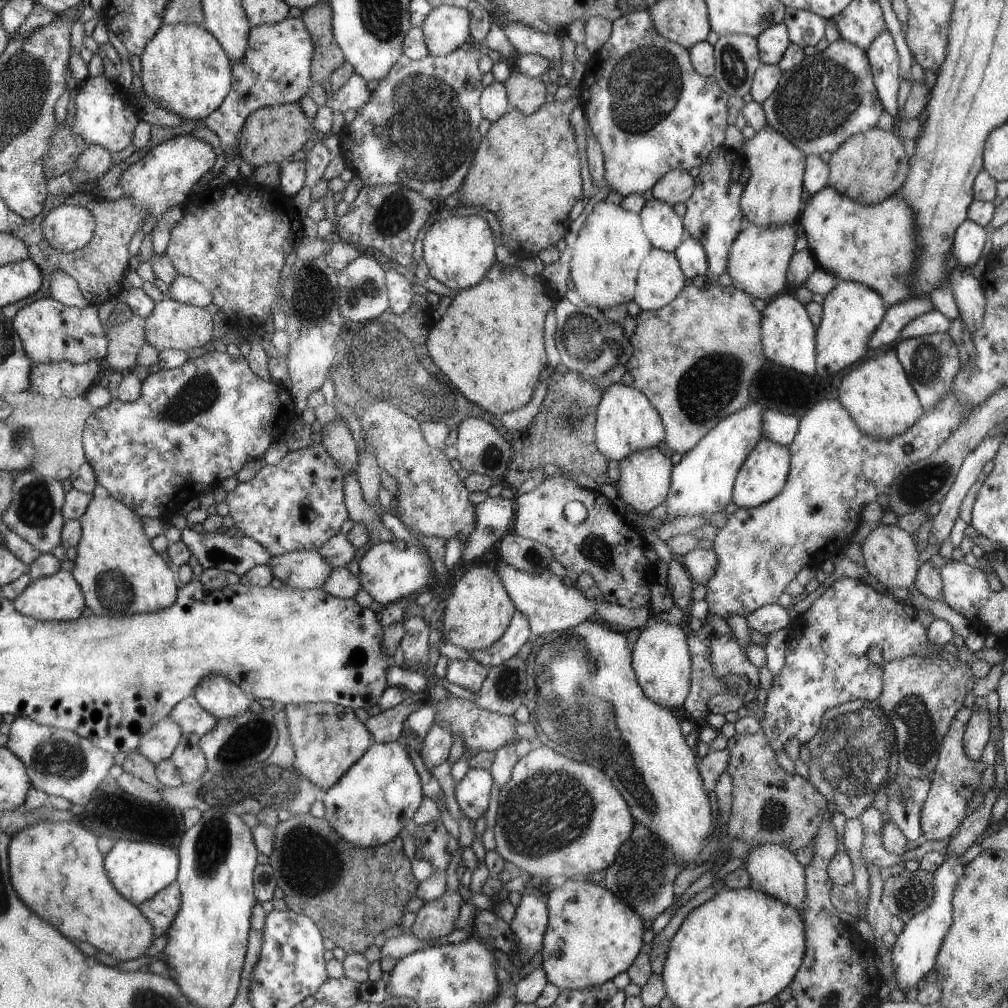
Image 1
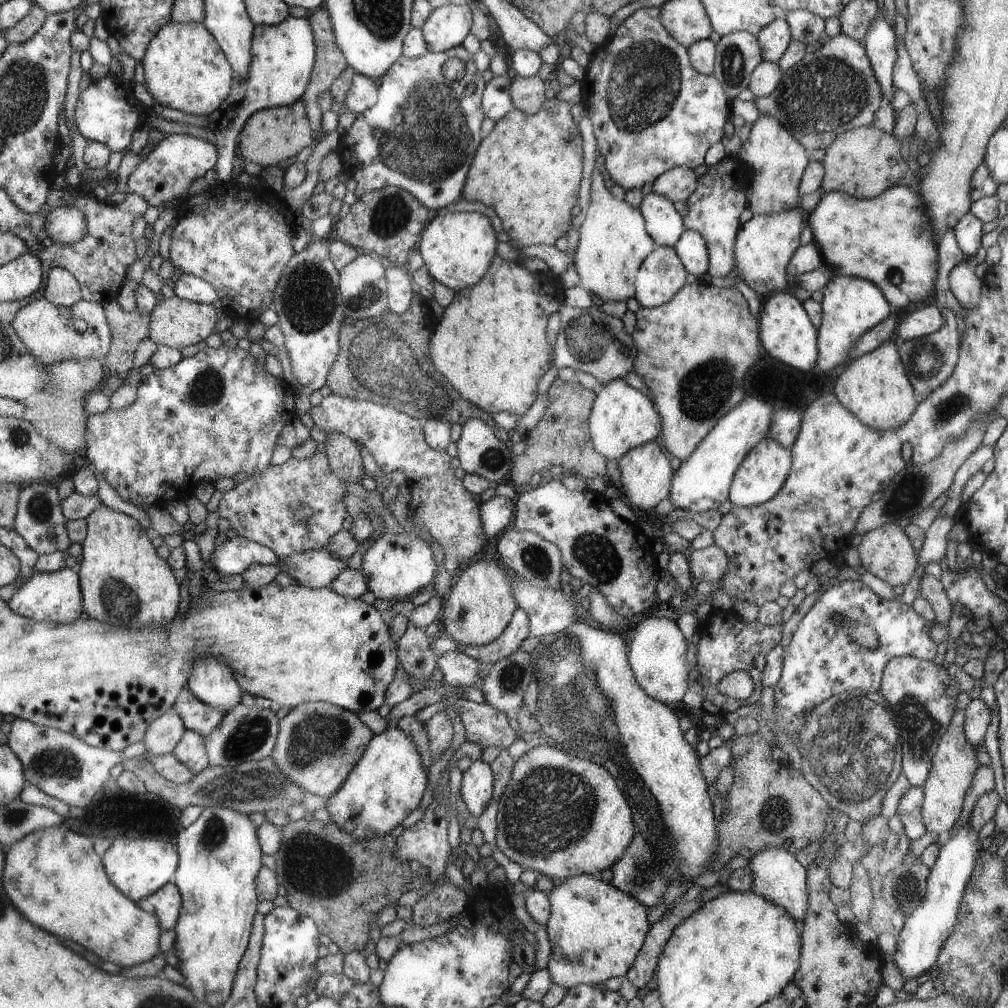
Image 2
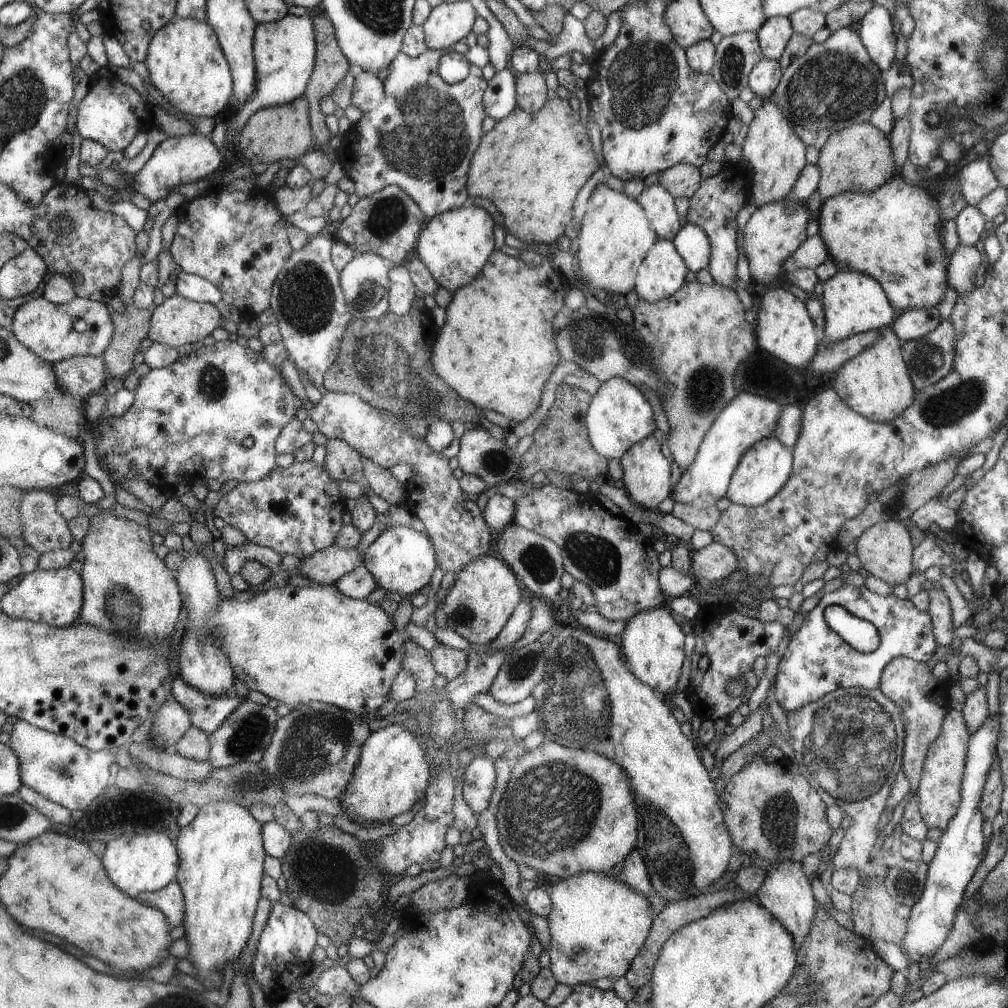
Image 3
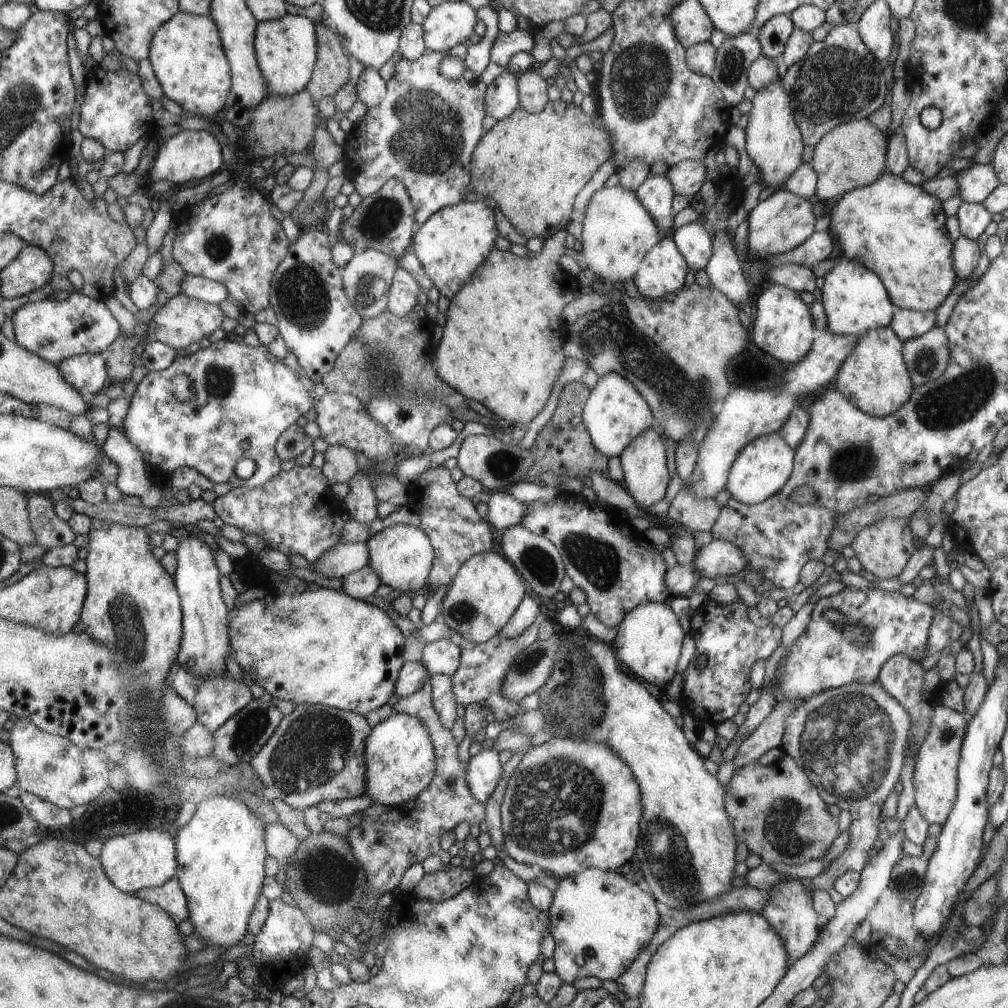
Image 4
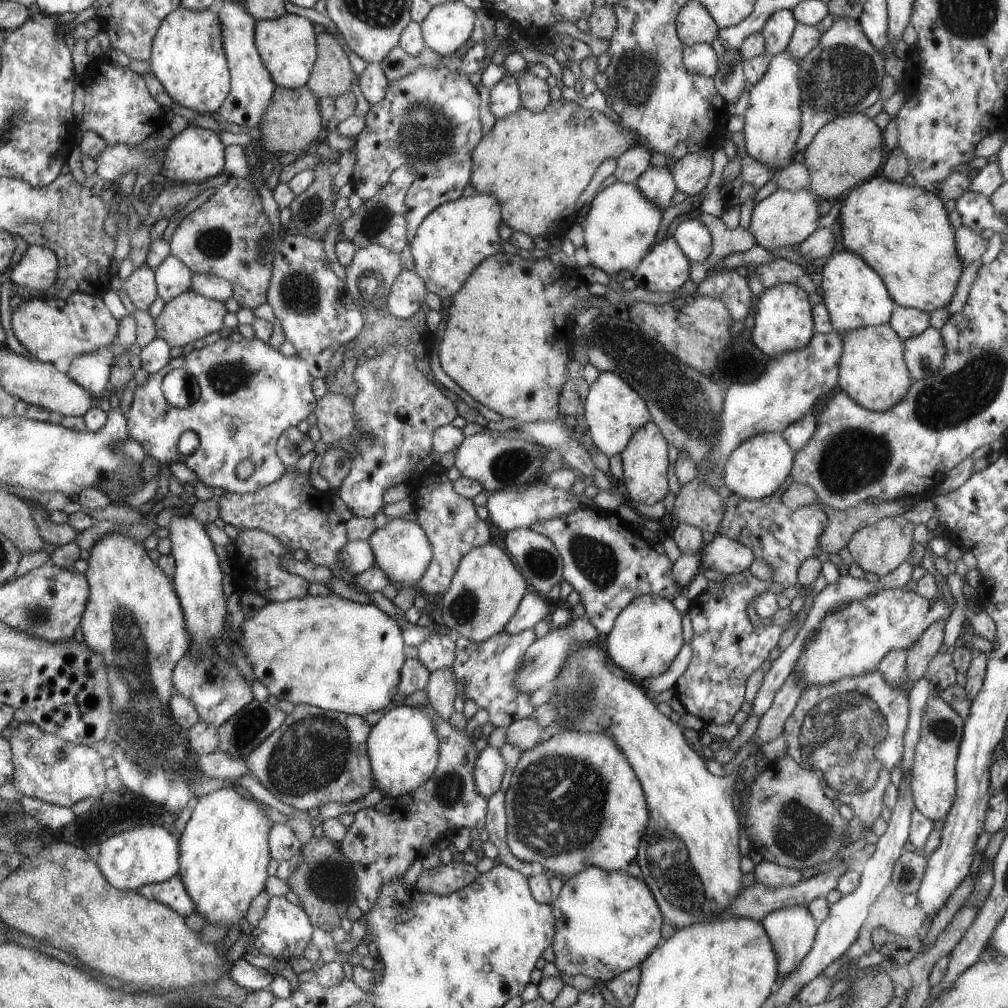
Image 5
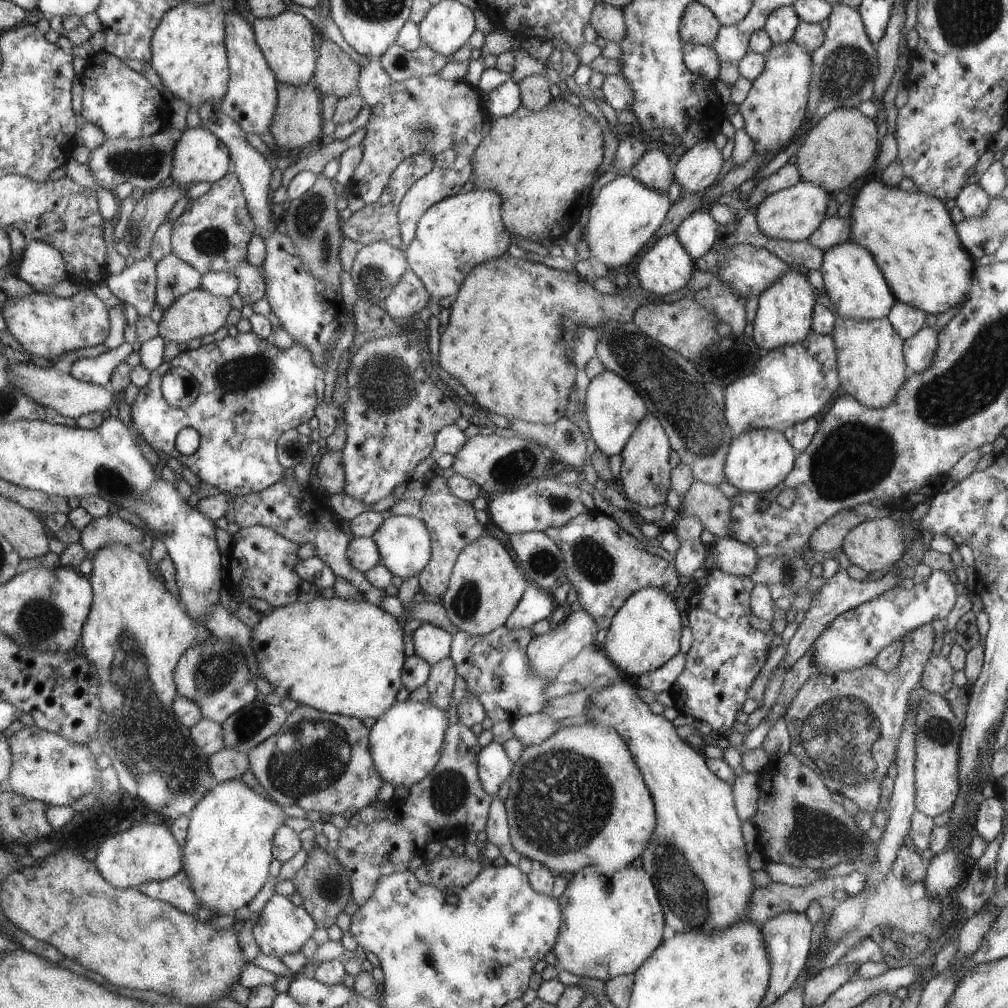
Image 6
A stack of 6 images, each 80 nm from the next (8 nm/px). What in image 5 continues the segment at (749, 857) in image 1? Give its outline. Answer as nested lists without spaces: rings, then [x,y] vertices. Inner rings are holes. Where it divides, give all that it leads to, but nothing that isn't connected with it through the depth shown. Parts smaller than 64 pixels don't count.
[[[799,903],[794,905],[783,905],[778,909],[764,914],[760,920],[763,928],[766,929],[774,952],[778,956],[778,981],[785,979],[794,971],[801,960],[808,954],[813,946],[814,936],[817,934],[817,924],[808,911],[808,905]]]

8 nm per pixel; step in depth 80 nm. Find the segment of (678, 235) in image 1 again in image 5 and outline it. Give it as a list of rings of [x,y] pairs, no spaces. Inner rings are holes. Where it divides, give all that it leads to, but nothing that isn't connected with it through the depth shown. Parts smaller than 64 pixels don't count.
[[[650,166],[634,184],[644,197],[657,205],[661,212],[670,206],[671,195],[676,191],[671,172],[666,168]]]

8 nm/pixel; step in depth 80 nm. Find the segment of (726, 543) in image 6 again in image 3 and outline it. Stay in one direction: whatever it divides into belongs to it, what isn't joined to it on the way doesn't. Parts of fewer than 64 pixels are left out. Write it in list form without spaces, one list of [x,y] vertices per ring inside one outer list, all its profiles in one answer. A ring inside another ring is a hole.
[[[713,541],[690,554],[690,574],[697,583],[713,583],[717,579],[724,579],[737,568],[735,553]]]

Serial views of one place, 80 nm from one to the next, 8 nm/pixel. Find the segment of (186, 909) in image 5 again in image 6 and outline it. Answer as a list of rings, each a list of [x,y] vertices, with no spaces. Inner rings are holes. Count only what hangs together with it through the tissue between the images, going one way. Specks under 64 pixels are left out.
[[[185,871],[176,872],[175,876],[170,876],[169,879],[140,884],[137,889],[143,894],[166,902],[188,915],[197,911],[201,906]]]

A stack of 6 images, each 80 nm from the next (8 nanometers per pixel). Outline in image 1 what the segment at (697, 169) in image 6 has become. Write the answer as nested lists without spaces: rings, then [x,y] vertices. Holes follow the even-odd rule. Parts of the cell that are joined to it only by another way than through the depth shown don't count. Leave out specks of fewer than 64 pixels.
[[[673,169],[651,188],[651,194],[653,199],[667,202],[671,207],[684,204],[694,195],[694,178],[685,170]]]

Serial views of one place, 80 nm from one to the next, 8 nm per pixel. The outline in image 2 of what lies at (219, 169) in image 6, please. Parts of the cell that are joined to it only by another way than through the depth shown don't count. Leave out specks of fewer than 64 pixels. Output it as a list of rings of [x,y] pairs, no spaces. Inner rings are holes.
[[[181,134],[164,137],[147,155],[147,158],[136,166],[127,181],[130,194],[143,197],[148,205],[159,209],[166,205],[176,204],[175,198],[179,198],[180,202],[185,200],[186,190],[191,182],[213,169],[215,160],[218,160],[218,150],[209,142]]]

